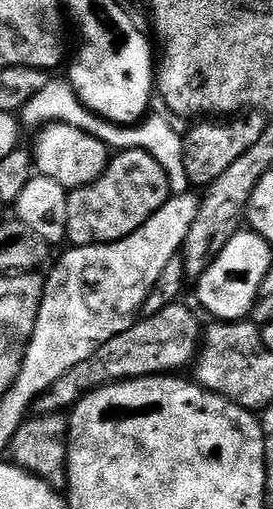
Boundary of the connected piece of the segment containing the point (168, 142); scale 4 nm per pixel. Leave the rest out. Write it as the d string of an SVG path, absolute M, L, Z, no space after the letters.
M61 78L50 79L43 92L37 93L32 97L31 101L24 105L19 111L19 118L24 127L31 127L31 130L40 129L43 126L53 122L71 124L80 130L87 132L91 136L95 136L101 143L109 147L111 150L145 150L149 155L155 156L160 160L160 166L168 174L171 181L170 193L175 196L190 193L191 183L187 176L186 165L183 164L183 156L185 155L184 137L181 132L177 132L170 124L161 116L155 114L142 119L141 122L131 126L120 126L115 122L109 122L93 111L86 109L78 100L78 96L70 83Z

